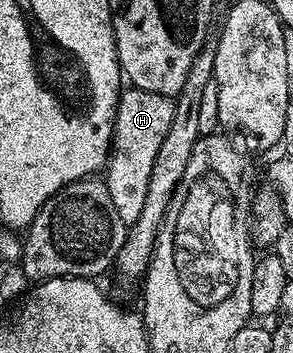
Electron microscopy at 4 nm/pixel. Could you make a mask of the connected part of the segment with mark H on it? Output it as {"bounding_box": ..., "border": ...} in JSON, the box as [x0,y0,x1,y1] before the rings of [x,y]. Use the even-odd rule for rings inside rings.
{"bounding_box":[106,88,175,225],"border":[[[125,88],[120,94],[116,108],[116,126],[112,136],[112,152],[108,154],[106,166],[106,184],[110,191],[110,200],[118,207],[118,216],[124,225],[138,223],[142,207],[146,204],[146,191],[150,188],[150,171],[154,167],[154,158],[162,148],[162,139],[174,123],[175,100],[154,91]]]}

